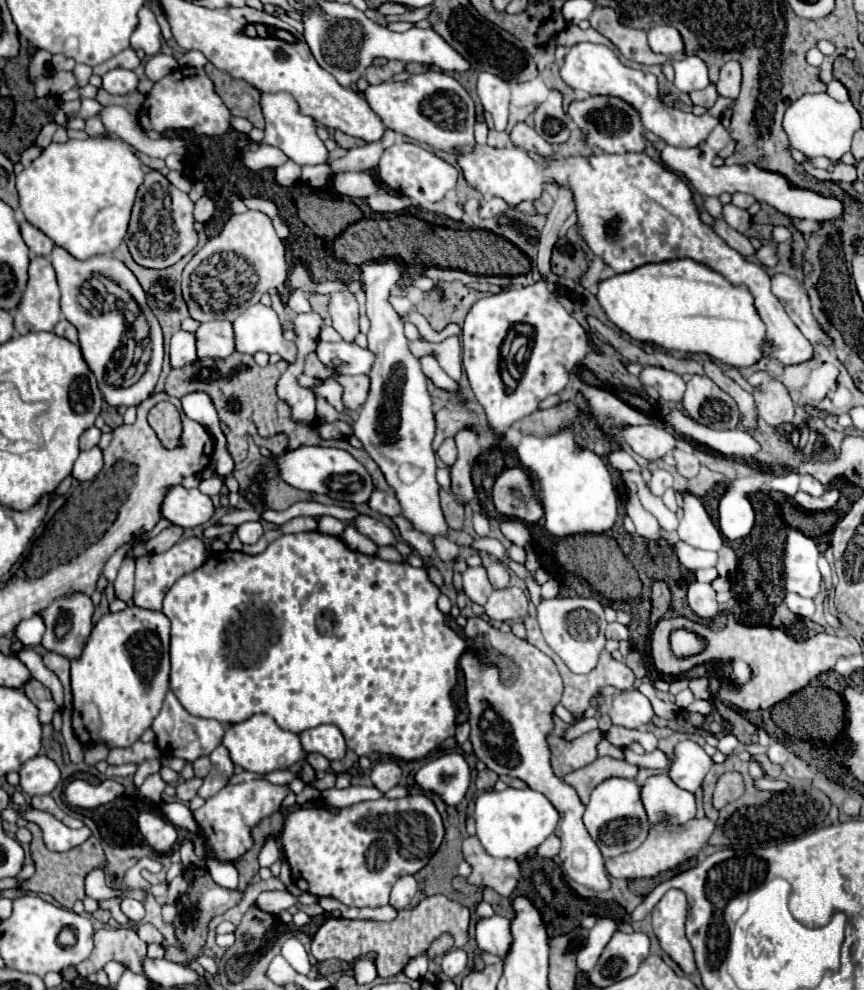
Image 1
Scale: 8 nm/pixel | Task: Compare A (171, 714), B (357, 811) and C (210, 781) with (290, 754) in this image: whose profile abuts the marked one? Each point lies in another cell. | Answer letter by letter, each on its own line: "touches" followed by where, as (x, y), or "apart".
A: touches (223, 734)
B: apart
C: touches (229, 755)

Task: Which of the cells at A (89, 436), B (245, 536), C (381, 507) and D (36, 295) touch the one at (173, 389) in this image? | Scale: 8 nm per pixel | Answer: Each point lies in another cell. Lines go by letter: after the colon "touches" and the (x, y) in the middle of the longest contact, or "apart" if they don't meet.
A: apart
B: apart
C: touches (381, 490)
D: apart

